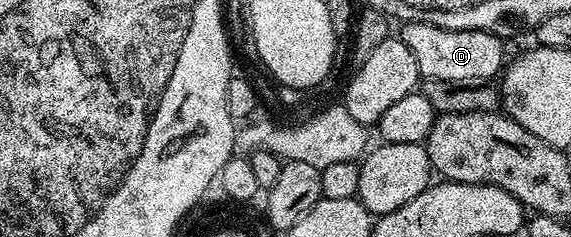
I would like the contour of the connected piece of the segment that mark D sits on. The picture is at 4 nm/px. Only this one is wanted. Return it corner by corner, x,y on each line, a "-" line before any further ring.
411,20
401,26
403,28
400,39
404,46
408,46
408,50
412,50
412,58
416,58
419,77
426,80
443,80
453,85
471,86
479,82
493,81
503,71
504,61
507,59
506,52
502,49
504,40
493,32
448,30
432,26
423,20

